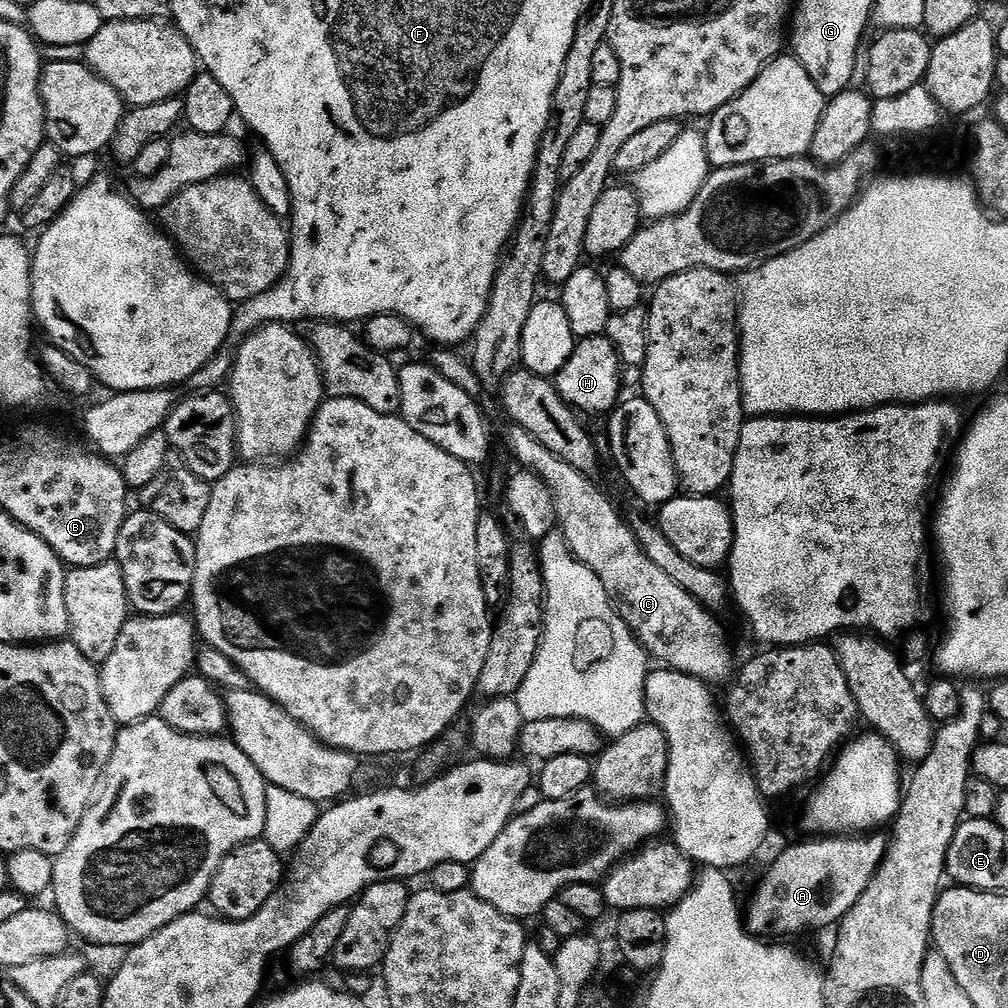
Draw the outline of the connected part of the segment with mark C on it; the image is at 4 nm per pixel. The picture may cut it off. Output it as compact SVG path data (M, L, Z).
M509 423L507 427L504 432L505 446L512 451L512 456L520 463L517 465L521 469L538 474L538 478L548 487L554 498L558 531L564 535L568 548L576 559L581 560L590 570L594 570L594 574L598 574L598 582L602 582L606 594L612 599L616 613L624 619L626 626L635 634L637 642L644 647L649 657L653 661L660 660L656 662L673 668L675 672L685 672L687 676L698 678L709 686L717 686L716 684L722 683L724 679L727 681L734 672L732 648L724 637L723 626L716 621L719 619L702 607L693 596L686 594L686 590L676 585L659 566L654 566L650 558L646 558L631 527L620 521L615 506L608 501L607 494L595 484L595 479L583 476L581 472L574 470L574 466L562 462L558 454L550 454L550 450L546 450L546 446L538 442L538 438L526 434L526 430L522 430L518 425Z

